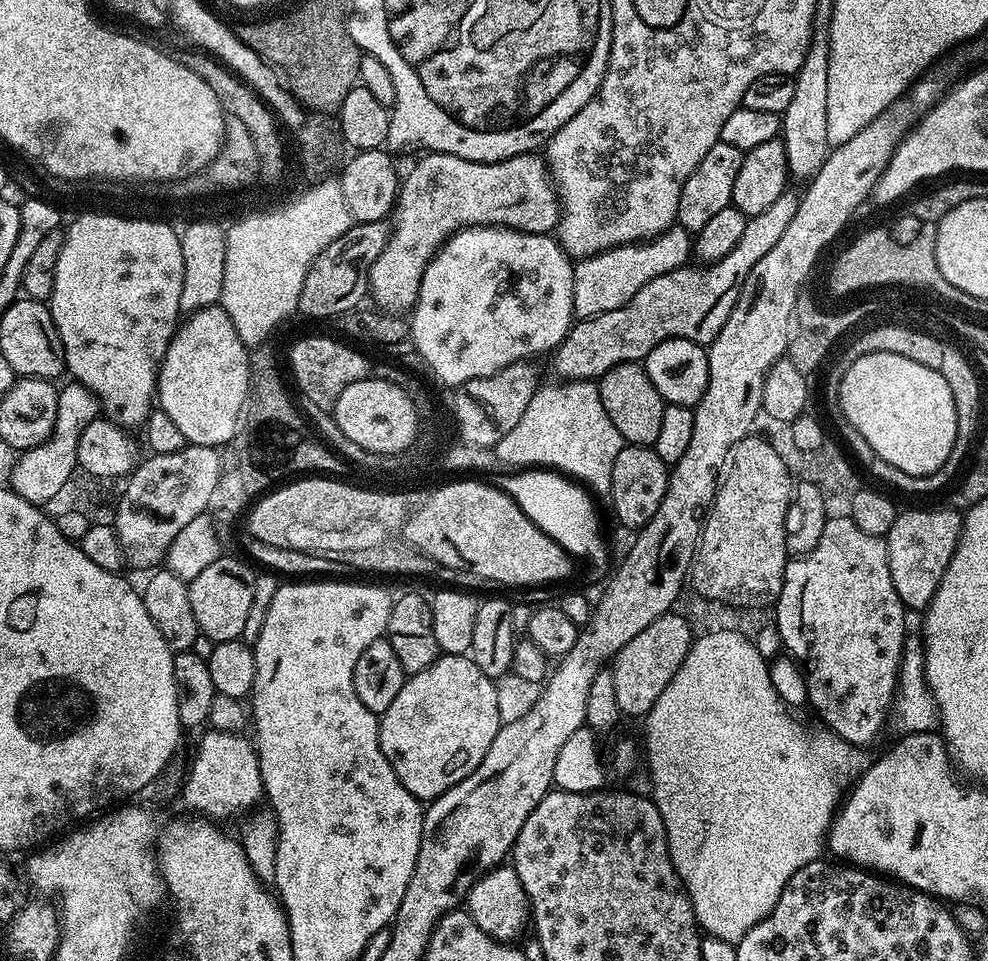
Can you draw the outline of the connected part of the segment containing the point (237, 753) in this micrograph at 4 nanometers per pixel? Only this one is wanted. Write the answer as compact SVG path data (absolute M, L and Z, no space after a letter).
M208 730L204 734L196 744L196 753L188 764L188 774L186 770L182 780L185 806L213 822L224 822L220 820L251 813L264 796L260 755L256 752L255 743L239 732Z

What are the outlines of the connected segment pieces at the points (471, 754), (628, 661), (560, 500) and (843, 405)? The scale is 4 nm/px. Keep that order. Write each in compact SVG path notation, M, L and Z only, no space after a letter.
M467 655L437 656L435 662L426 666L418 674L405 679L402 690L398 690L394 702L386 706L379 717L380 745L382 754L394 766L394 774L398 774L398 782L410 790L421 802L431 802L442 795L450 786L462 782L486 758L486 750L490 750L490 742L494 742L494 734L498 734L501 720L498 710L497 681L491 676L482 674L478 666Z
M675 611L654 618L642 634L634 634L626 646L611 661L614 674L614 691L618 697L618 706L625 717L647 717L648 712L658 702L658 694L670 686L674 674L678 674L678 666L686 658L694 639L694 628L687 615L676 616Z
M521 469L493 477L492 482L507 496L514 498L518 507L548 537L554 538L575 559L588 558L592 570L589 578L601 583L611 569L608 550L600 532L600 522L589 491L571 477L553 469Z
M868 353L854 361L842 378L840 410L843 419L854 426L866 442L870 442L870 450L874 450L878 458L890 462L890 466L898 466L898 470L911 476L932 476L944 465L946 458L950 458L950 450L954 450L958 418L950 386L938 369L931 369L900 354Z

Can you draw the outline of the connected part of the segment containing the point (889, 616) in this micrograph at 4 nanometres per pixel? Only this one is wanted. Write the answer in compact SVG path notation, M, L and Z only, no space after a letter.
M849 515L829 516L826 526L822 526L822 538L818 538L818 546L810 550L807 556L798 556L789 559L784 571L782 582L782 594L776 599L774 605L776 617L774 623L778 634L784 643L783 651L793 660L802 665L805 675L805 684L808 687L808 701L813 710L821 716L823 723L837 736L842 737L846 742L857 746L872 744L880 736L880 731L890 720L890 709L892 701L896 698L896 679L900 676L900 662L904 655L904 615L906 609L904 603L898 598L898 590L894 590L894 578L890 578L890 558L888 557L888 541L883 536L866 534L852 521Z

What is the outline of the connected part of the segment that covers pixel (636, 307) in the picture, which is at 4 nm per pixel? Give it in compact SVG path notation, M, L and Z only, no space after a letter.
M785 190L774 202L770 202L770 206L766 206L766 210L762 210L762 214L748 217L746 231L738 246L734 246L726 258L696 266L700 268L685 266L658 278L650 278L650 282L646 282L646 286L642 286L642 290L638 290L626 306L606 310L606 314L577 319L563 342L551 353L552 368L560 375L557 377L561 381L596 382L614 366L643 362L654 346L674 338L705 346L711 344L718 330L726 326L726 318L730 318L730 310L734 310L742 282L746 282L754 262L763 258L778 238L782 238L782 230L790 226L790 218L794 218L799 201L797 193Z

